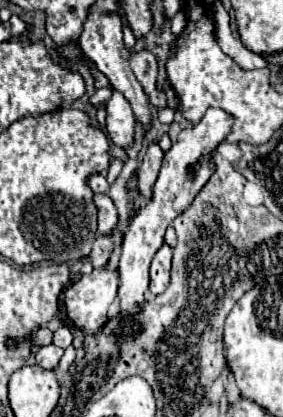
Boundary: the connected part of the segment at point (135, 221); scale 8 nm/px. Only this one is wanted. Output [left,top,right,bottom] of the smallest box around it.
[112,108,232,338]

